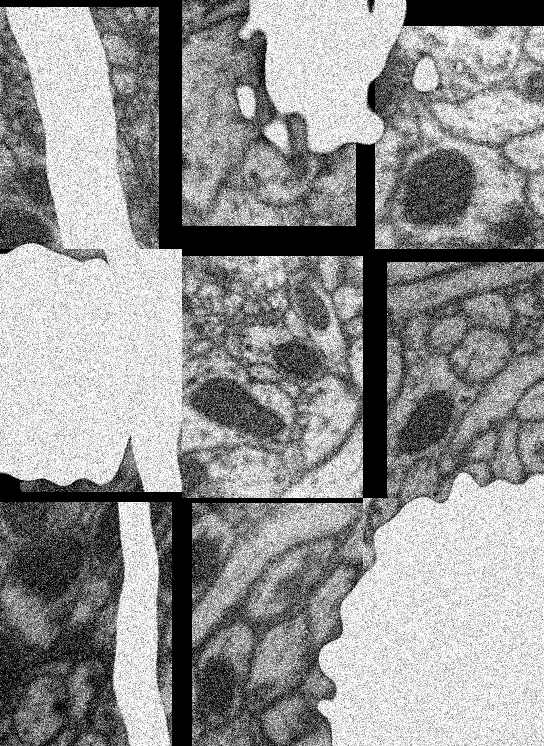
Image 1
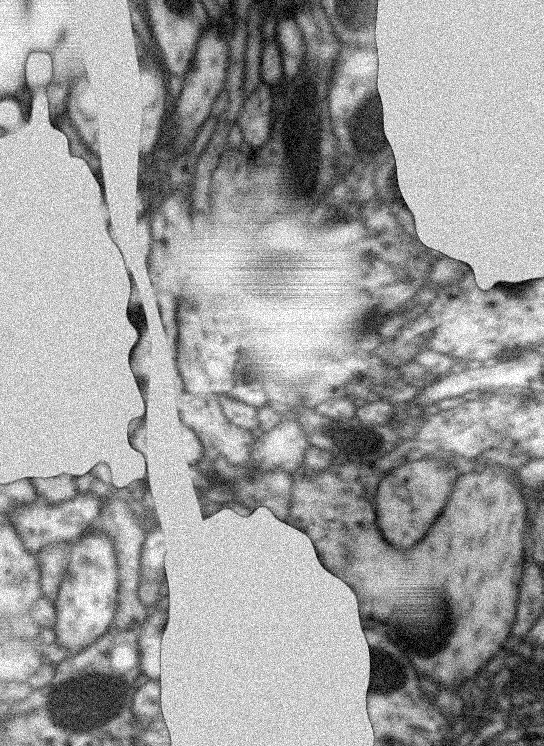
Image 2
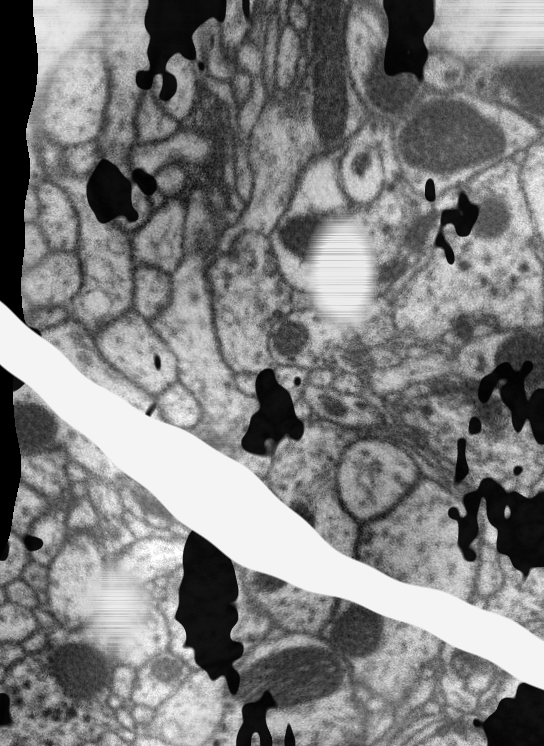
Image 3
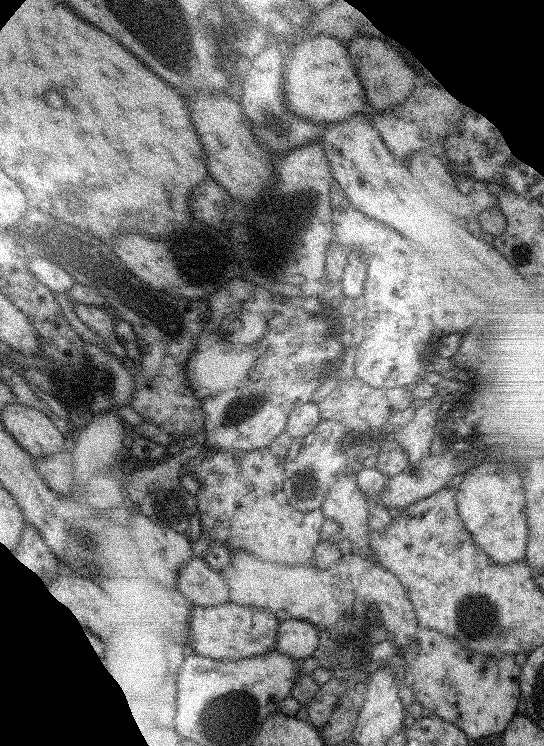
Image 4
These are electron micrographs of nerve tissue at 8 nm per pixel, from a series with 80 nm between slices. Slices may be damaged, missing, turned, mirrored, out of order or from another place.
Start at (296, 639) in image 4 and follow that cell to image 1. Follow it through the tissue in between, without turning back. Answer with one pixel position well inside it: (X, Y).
(449, 331)

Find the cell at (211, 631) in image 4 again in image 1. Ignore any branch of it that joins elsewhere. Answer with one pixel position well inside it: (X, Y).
(482, 353)

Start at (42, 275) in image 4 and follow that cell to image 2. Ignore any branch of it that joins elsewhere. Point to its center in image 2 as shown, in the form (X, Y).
(288, 39)

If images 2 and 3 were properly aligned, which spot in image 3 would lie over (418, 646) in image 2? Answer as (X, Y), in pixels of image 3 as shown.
(355, 640)

